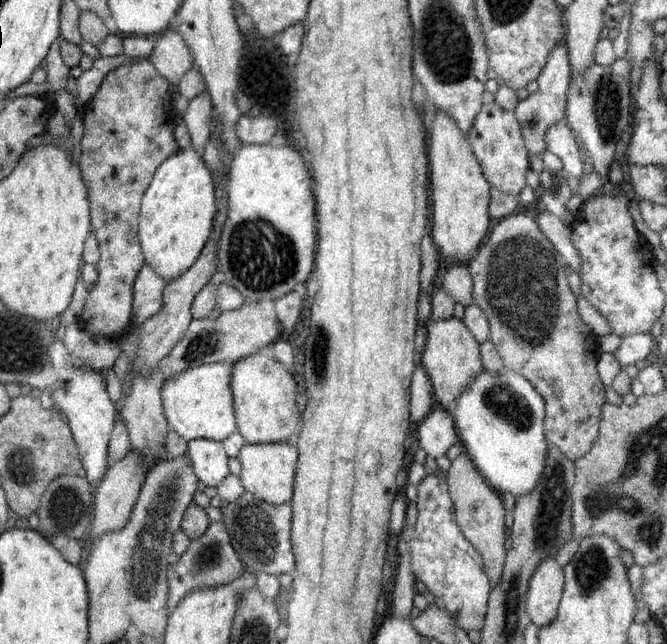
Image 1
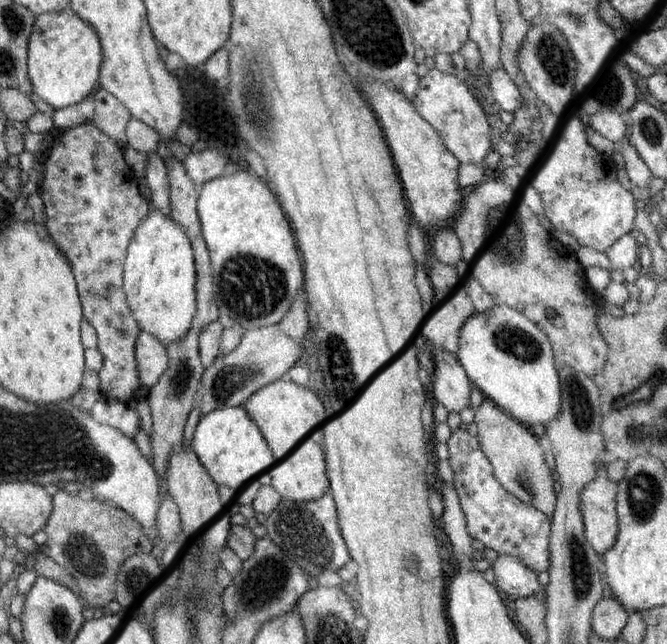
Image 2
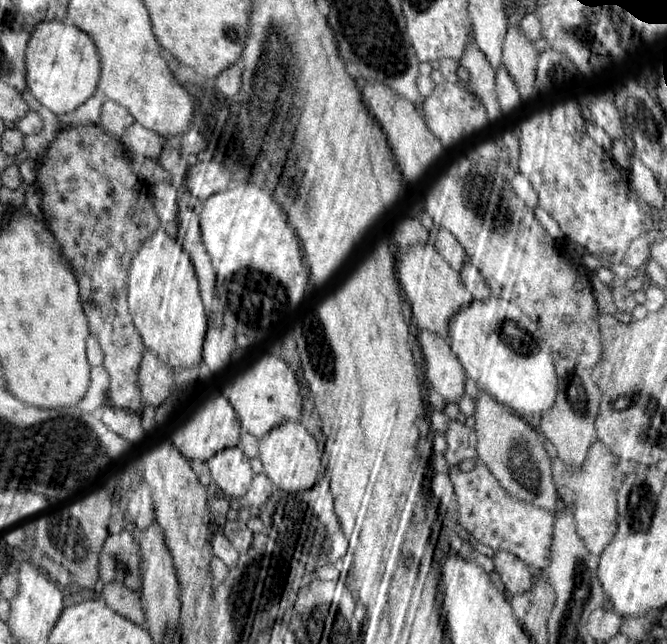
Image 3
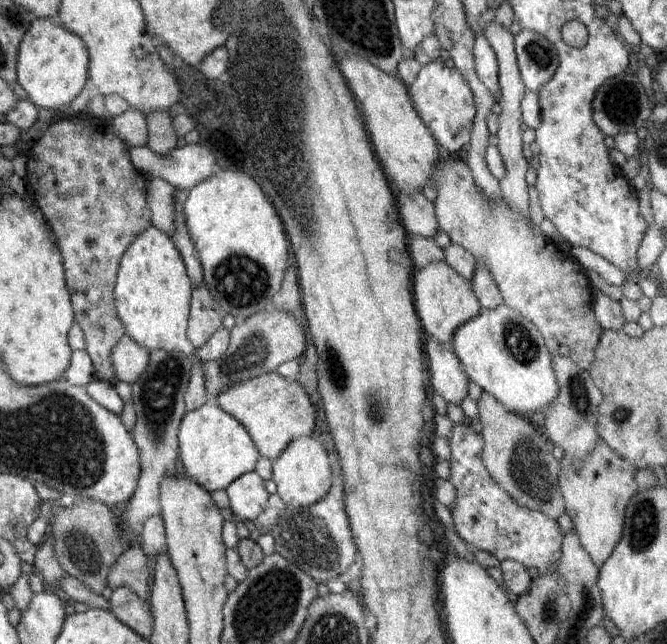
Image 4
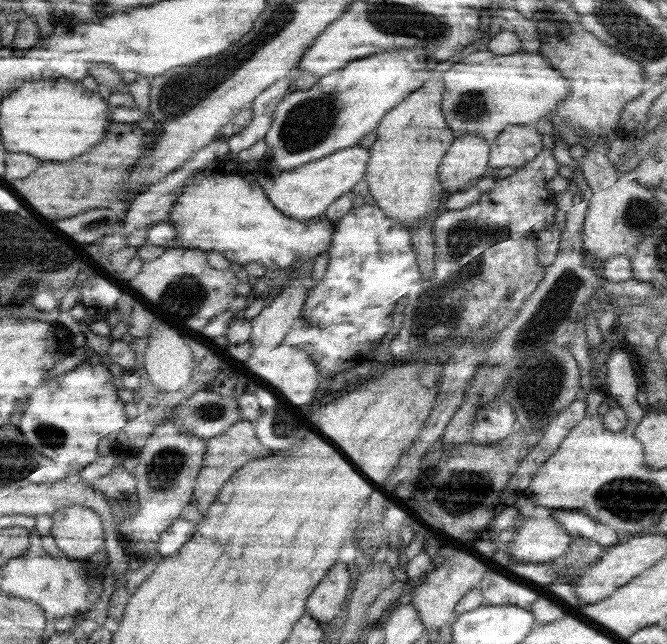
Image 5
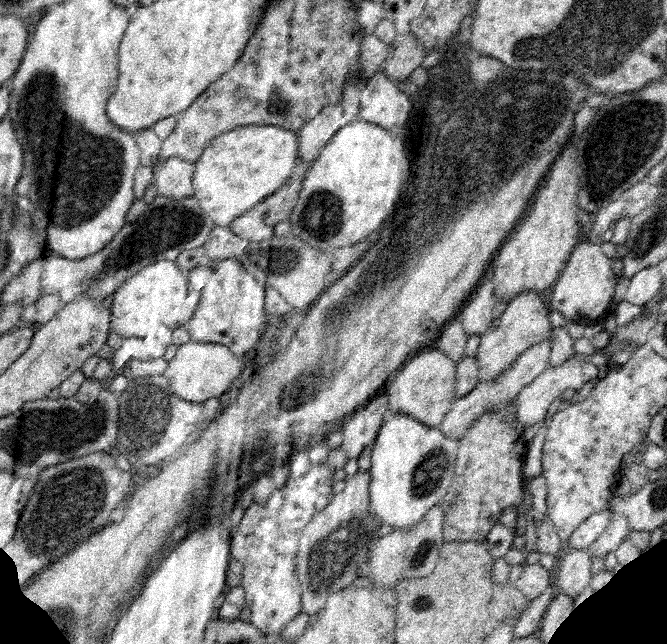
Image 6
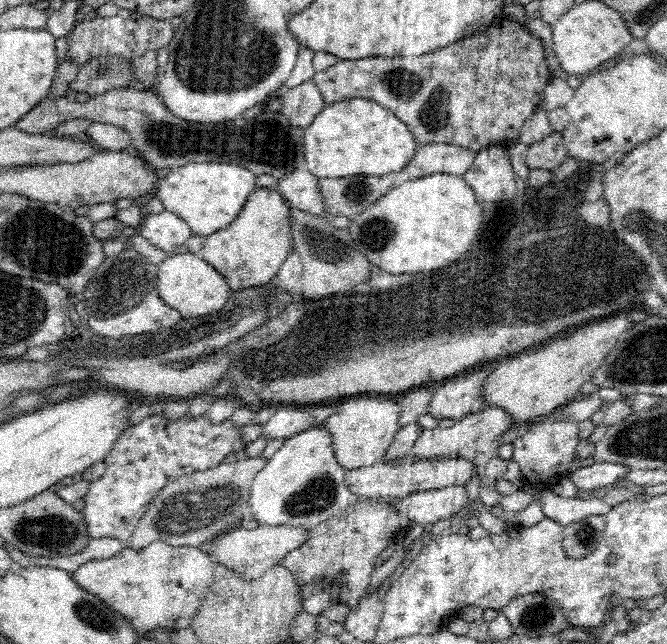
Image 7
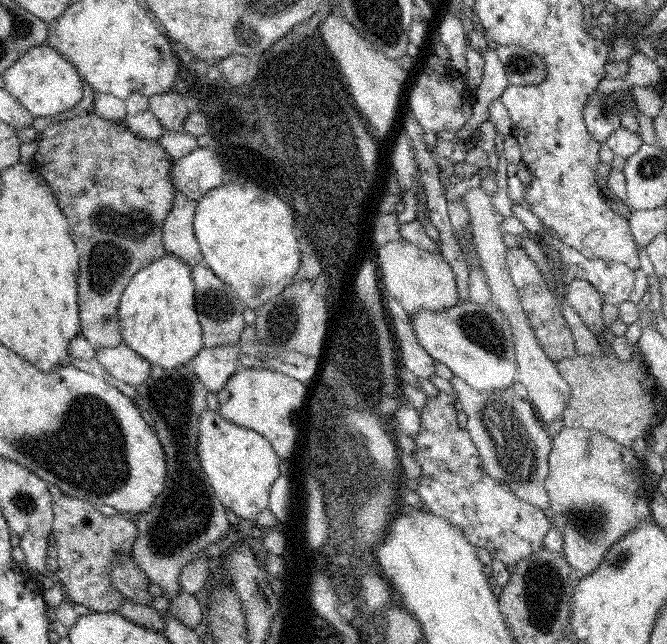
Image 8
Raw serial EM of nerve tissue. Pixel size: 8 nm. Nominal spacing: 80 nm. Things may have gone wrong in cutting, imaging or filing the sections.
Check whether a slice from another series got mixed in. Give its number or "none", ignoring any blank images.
5

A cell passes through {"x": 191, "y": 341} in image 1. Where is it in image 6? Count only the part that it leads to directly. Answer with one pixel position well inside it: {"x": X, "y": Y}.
{"x": 299, "y": 273}

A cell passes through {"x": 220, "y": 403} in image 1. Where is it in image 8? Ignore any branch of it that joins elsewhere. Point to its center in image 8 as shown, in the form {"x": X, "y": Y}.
{"x": 240, "y": 462}

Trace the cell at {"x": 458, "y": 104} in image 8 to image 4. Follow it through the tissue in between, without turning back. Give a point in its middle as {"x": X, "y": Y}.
{"x": 442, "y": 96}

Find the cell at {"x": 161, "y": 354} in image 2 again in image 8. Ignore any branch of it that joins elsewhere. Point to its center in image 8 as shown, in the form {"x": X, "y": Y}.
{"x": 122, "y": 364}

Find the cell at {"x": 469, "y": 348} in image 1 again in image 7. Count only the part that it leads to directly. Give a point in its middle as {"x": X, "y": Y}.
{"x": 361, "y": 430}

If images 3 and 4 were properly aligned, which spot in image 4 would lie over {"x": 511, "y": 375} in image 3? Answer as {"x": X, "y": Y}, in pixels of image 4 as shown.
{"x": 518, "y": 384}

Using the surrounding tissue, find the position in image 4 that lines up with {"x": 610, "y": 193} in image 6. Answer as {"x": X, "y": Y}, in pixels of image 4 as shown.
{"x": 387, "y": 32}

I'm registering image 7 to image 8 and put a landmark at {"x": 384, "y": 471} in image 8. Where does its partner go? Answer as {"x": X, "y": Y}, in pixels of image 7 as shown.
{"x": 179, "y": 380}

